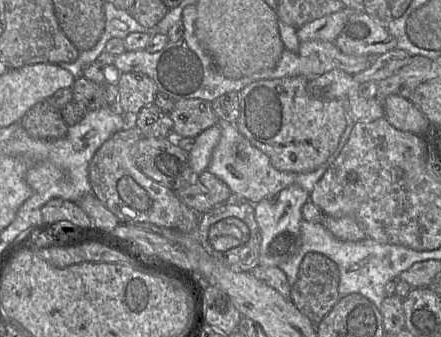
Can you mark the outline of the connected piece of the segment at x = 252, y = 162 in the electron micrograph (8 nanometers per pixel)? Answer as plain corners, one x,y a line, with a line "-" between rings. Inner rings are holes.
218,119
217,124
220,126
221,136
212,153
207,170
225,182
233,194
244,197
253,205
267,197
278,194
293,184
301,186
310,193
329,167
328,163
324,163
316,170
307,173
279,171
271,165
270,159
265,153
254,147
238,131
235,124
223,119

